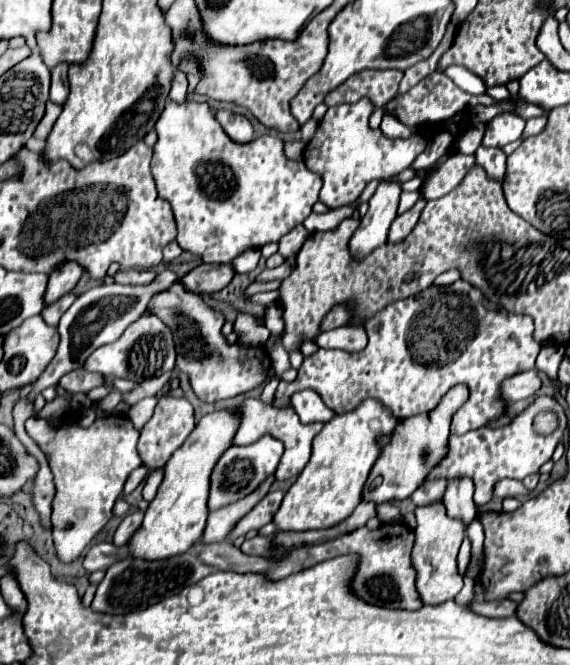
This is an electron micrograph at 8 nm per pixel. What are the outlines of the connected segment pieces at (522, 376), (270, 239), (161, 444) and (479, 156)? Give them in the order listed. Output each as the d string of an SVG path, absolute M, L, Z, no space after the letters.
M536 369L522 371L522 373L508 377L502 383L502 395L506 401L516 403L516 401L522 401L526 397L532 397L540 389L540 385L542 385L542 381L540 381Z
M166 103L166 109L162 111L158 123L156 123L156 133L158 133L158 143L154 145L154 157L152 157L152 177L154 177L154 183L156 183L156 189L158 189L158 195L162 199L166 199L170 205L172 205L172 211L174 211L174 217L176 217L176 225L178 225L178 245L198 257L202 257L204 263L230 263L232 259L236 259L240 253L244 253L246 249L260 249L264 247L266 243L278 243L288 231L292 231L296 225L300 225L310 213L312 213L312 205L318 201L318 193L320 193L320 187L322 187L322 179L312 173L304 161L292 161L284 155L282 151L282 139L278 137L272 137L272 135L262 135L250 143L234 143L230 141L222 127L216 123L214 115L212 115L212 109L206 105L206 103L182 103L182 105L174 105L174 103Z
M160 397L158 405L154 409L152 419L142 427L140 441L138 441L138 455L142 459L142 465L152 469L164 469L166 461L172 457L172 453L186 441L186 437L194 429L194 409L190 401L176 399L176 397Z
M480 147L480 149L476 149L474 157L476 157L476 163L482 165L486 169L486 173L492 175L492 179L502 181L502 175L506 173L506 155L502 149Z

